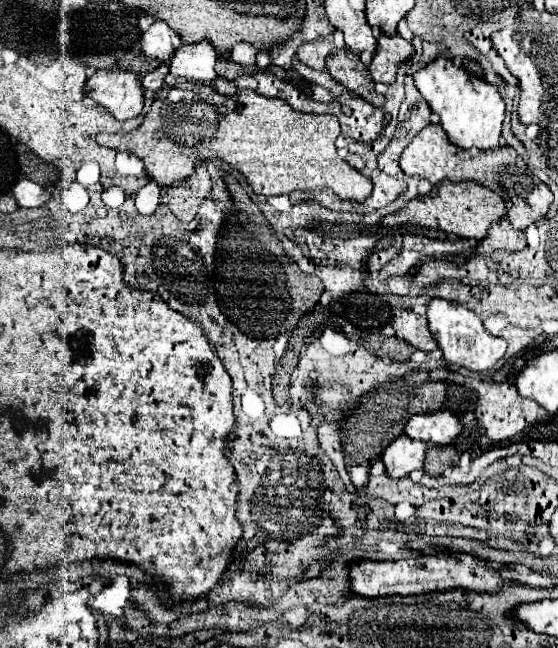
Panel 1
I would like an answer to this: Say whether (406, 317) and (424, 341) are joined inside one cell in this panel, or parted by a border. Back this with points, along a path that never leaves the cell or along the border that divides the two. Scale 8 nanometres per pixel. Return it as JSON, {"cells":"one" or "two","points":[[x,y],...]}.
{"cells":"one","points":[[411,333]]}

